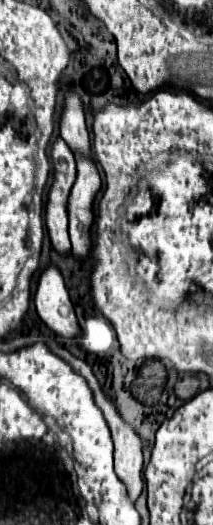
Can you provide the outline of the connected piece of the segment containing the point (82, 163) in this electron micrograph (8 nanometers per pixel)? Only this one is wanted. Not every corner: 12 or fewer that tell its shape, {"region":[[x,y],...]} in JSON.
{"region":[[77,154],[67,214],[75,256],[89,254],[93,200],[101,188],[95,162]]}

